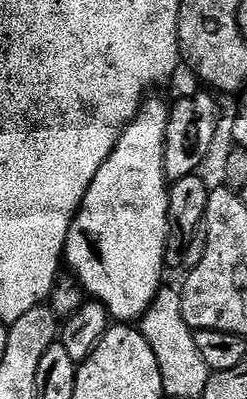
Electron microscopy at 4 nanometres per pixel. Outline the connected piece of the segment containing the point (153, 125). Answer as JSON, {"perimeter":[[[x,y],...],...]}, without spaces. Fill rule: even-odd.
{"perimeter":[[[149,100],[140,105],[136,116],[124,125],[119,142],[114,148],[108,149],[107,155],[101,160],[99,166],[99,174],[95,174],[95,178],[91,182],[91,186],[87,190],[87,194],[83,198],[80,208],[77,209],[77,215],[73,217],[69,233],[67,234],[67,242],[65,243],[64,263],[69,263],[68,271],[77,277],[77,281],[85,289],[86,293],[96,303],[102,304],[110,314],[110,317],[117,322],[137,322],[145,315],[145,312],[151,306],[151,302],[157,297],[157,291],[162,288],[163,280],[161,280],[161,271],[167,267],[165,258],[165,243],[169,237],[169,184],[165,179],[165,167],[163,166],[163,154],[165,153],[165,130],[169,121],[168,103],[164,104],[161,100]]]}

